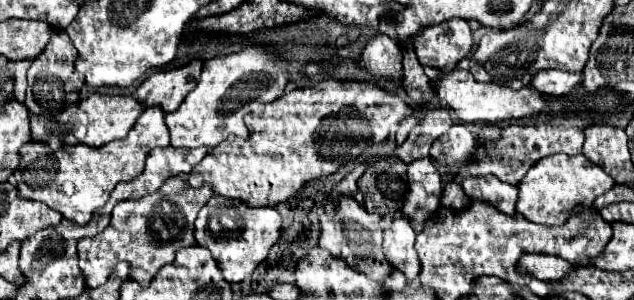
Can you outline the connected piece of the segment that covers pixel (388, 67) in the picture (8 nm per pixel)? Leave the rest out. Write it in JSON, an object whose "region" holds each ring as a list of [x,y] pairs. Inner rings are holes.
{"region":[[[376,34],[362,52],[362,64],[376,76],[402,78],[402,48],[386,34]]]}

